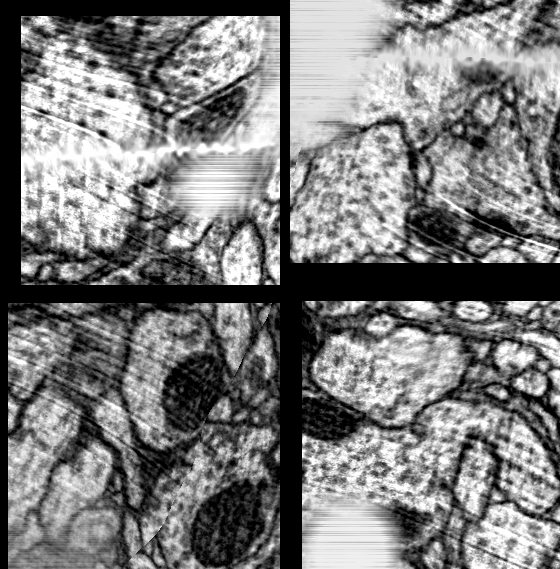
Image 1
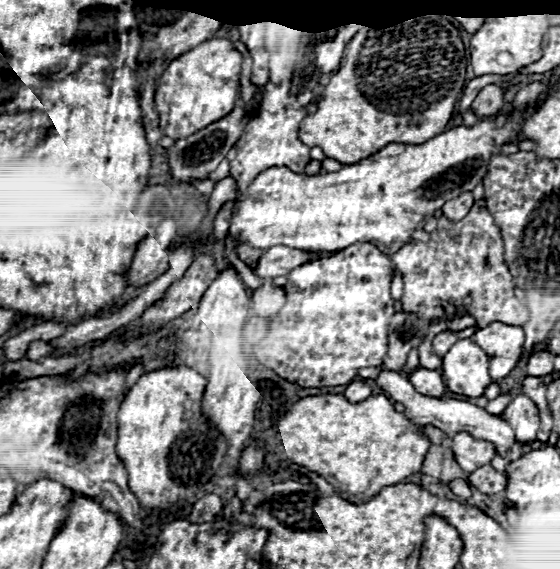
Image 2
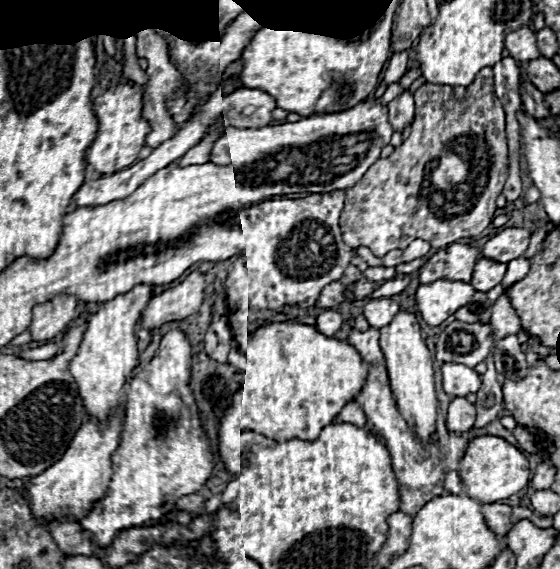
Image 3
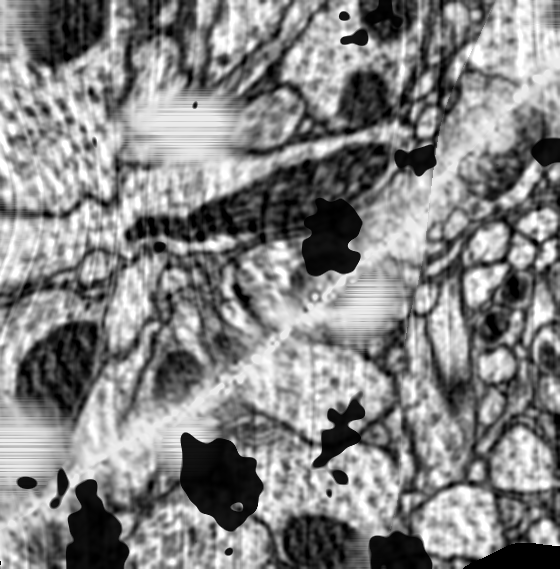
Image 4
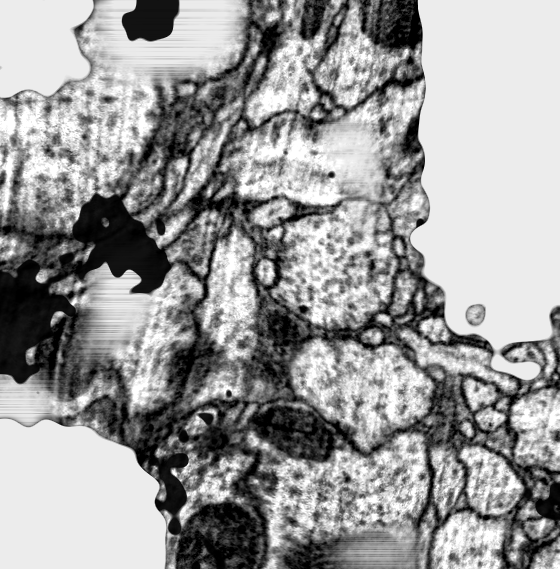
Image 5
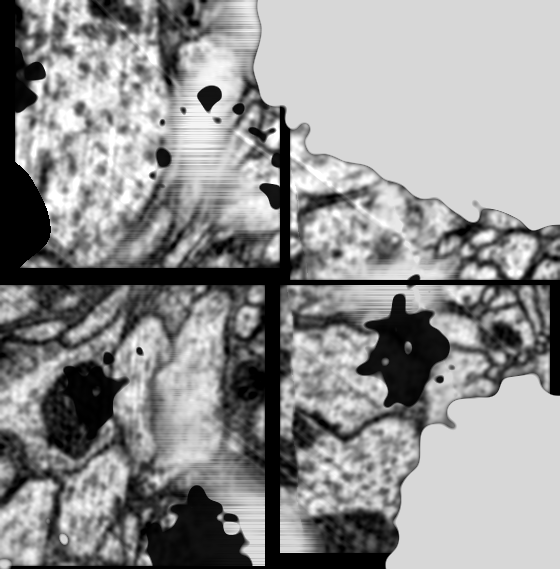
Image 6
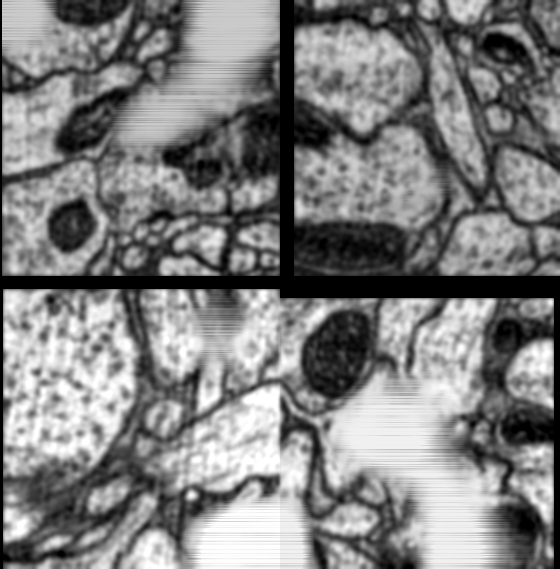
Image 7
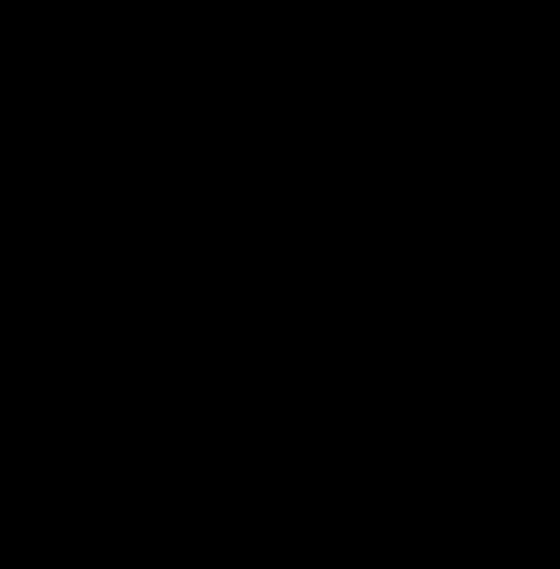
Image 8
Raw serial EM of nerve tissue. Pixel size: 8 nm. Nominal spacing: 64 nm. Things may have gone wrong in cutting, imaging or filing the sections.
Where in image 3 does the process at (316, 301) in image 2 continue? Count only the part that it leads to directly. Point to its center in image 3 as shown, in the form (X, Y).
(286, 252)

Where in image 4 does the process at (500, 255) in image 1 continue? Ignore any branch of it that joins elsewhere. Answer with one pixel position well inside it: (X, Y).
(479, 283)

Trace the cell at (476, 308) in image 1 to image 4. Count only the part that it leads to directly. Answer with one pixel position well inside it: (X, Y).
(425, 298)

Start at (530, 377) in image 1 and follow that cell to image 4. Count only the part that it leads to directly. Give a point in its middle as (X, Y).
(493, 406)

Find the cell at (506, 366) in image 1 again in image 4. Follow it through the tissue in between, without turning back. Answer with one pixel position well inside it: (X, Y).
(494, 366)

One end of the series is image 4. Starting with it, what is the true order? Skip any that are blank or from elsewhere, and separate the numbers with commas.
4, 3, 7, 6, 5, 2, 1

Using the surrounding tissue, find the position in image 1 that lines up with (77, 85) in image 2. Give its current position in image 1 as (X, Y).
(57, 56)

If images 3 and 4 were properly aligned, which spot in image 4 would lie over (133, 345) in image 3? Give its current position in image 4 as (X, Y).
(155, 299)

